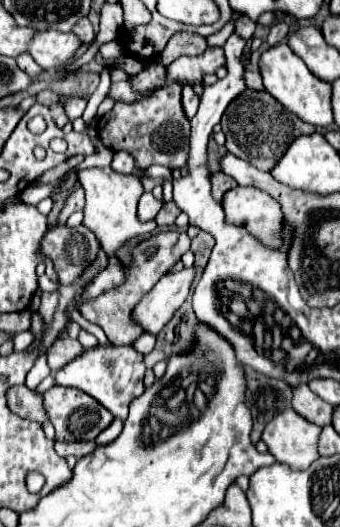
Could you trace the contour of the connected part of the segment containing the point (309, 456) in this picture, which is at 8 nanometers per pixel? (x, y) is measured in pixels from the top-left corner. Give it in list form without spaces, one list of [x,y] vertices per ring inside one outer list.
[[[287,408],[267,422],[261,440],[267,444],[275,460],[289,464],[291,468],[305,470],[315,458],[319,458],[315,450],[319,430],[319,426],[307,422],[295,410]]]

